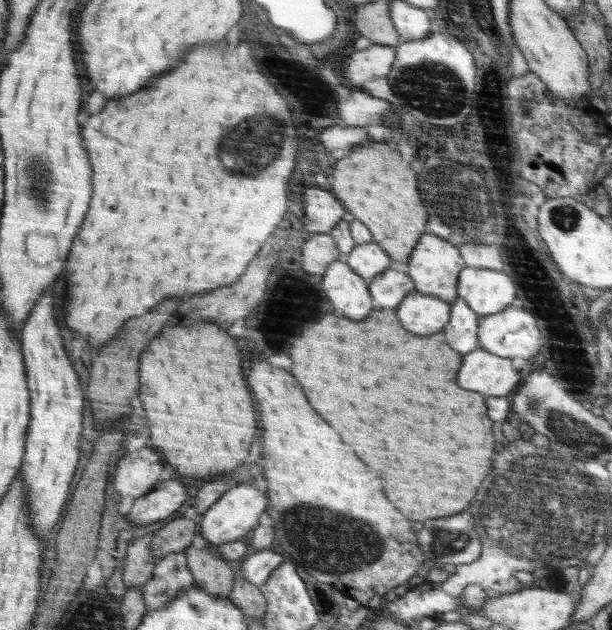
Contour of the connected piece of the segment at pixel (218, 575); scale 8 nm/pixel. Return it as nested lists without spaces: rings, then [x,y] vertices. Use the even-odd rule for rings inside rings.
[[[198,542],[190,544],[185,551],[188,570],[193,574],[195,584],[208,594],[230,594],[234,574],[218,554],[214,556],[210,551],[210,547]]]

